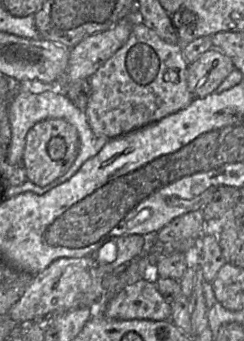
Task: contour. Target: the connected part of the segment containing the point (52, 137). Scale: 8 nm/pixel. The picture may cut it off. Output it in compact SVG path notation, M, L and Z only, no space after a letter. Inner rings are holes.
M46 119L35 124L26 135L22 166L27 180L44 187L64 175L74 163L80 149L77 129L64 119Z

